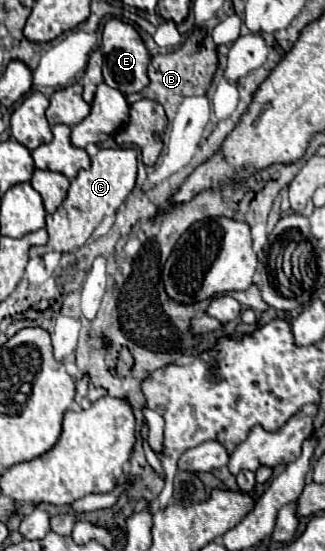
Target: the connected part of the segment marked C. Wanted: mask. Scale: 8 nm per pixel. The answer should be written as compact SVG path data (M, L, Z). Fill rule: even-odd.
M121 147L121 149L99 149L97 155L91 157L91 167L83 169L69 185L67 197L57 207L55 213L47 215L47 233L49 241L41 247L31 247L29 255L37 257L47 251L73 251L85 245L85 241L91 237L93 229L101 223L101 219L109 213L115 213L117 207L125 201L125 197L135 187L137 177L137 151L133 147Z

